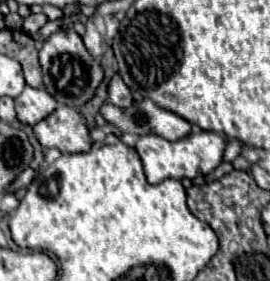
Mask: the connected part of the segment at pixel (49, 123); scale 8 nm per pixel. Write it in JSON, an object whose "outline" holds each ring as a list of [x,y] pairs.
{"outline":[[[59,106],[53,114],[33,126],[37,140],[45,148],[59,148],[61,152],[89,152],[91,138],[85,118],[75,108]]]}

